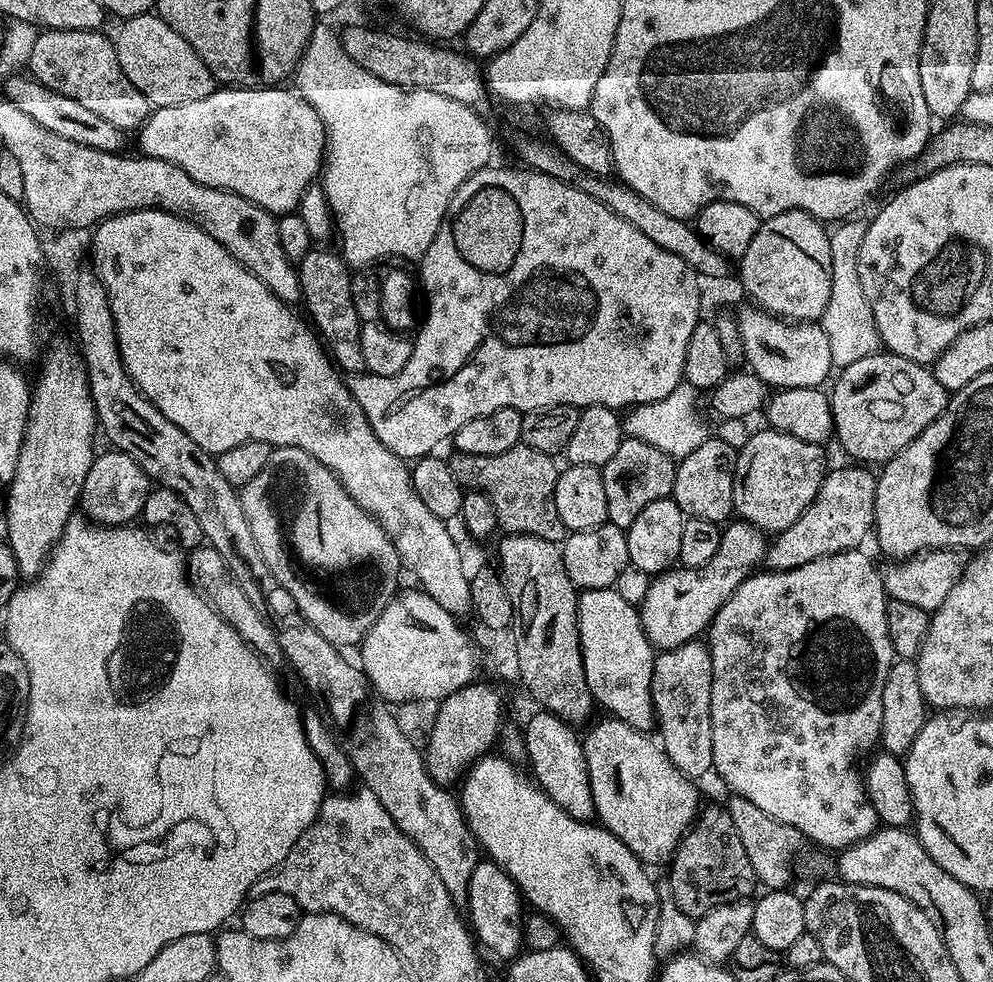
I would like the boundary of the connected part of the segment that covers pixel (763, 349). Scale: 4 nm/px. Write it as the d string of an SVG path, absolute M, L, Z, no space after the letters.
M747 306L736 316L736 325L742 334L744 359L769 389L818 388L834 369L830 358L830 338L816 322L789 322L772 316L762 308Z

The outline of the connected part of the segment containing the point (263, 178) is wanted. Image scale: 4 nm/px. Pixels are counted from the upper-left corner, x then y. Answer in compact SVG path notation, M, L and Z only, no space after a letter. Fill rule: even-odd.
M288 86L262 88L217 87L206 98L156 108L138 130L139 151L150 158L162 158L182 166L194 182L221 188L254 202L273 214L292 214L299 209L304 189L321 175L326 159L328 135L318 110Z

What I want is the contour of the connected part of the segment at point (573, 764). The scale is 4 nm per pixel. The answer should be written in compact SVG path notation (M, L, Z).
M536 710L536 713L528 720L528 725L522 728L524 737L524 756L528 760L527 767L530 769L530 775L541 790L547 794L558 806L562 806L562 810L566 810L566 814L570 814L570 818L575 820L591 821L596 816L596 807L594 806L594 794L590 788L590 774L586 770L586 754L584 753L583 739L576 736L577 729L573 725L568 724L562 718L558 718L552 712Z

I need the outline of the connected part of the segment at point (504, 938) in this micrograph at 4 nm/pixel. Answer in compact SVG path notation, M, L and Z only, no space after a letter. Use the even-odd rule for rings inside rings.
M484 858L474 866L474 874L470 877L468 887L466 920L475 939L483 947L485 944L494 955L501 956L504 962L511 961L521 951L524 943L520 904L522 905L520 889L495 862Z

